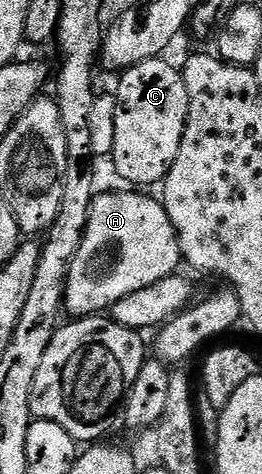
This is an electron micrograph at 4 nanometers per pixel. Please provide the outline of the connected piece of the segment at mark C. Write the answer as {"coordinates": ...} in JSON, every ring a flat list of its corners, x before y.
{"coordinates":[[156,58,146,60,137,66,126,69,122,73,123,76,119,80,119,89,113,92,115,101,117,102,117,142,113,142,113,150,111,151,110,159,115,160,115,168,119,171,119,176,123,180,128,180,128,185,143,186,139,184,155,184,158,185,169,174,169,170,173,166,173,162,177,158,177,150,181,150,181,138,185,134,185,126,187,125,187,115,189,114,189,90,185,90,185,82,183,81,183,73,178,67,175,68,167,61,167,58]]}

